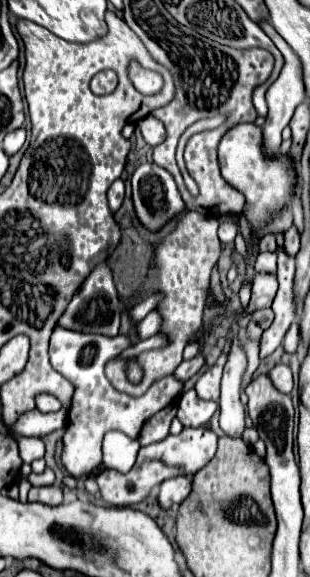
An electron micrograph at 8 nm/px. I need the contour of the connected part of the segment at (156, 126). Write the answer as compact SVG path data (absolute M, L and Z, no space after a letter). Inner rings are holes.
M146 116L142 118L138 124L136 124L142 132L142 138L150 144L150 146L156 146L160 144L164 138L166 138L166 130L164 130L164 124L160 120L156 120L154 116Z

